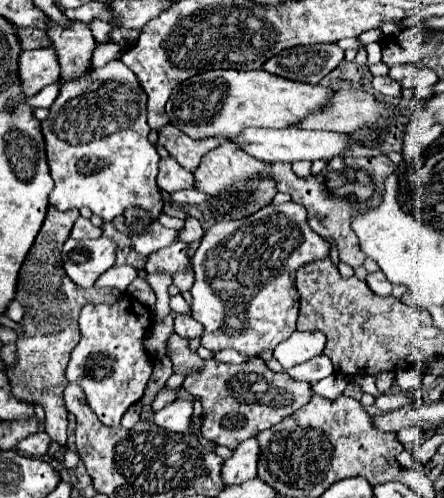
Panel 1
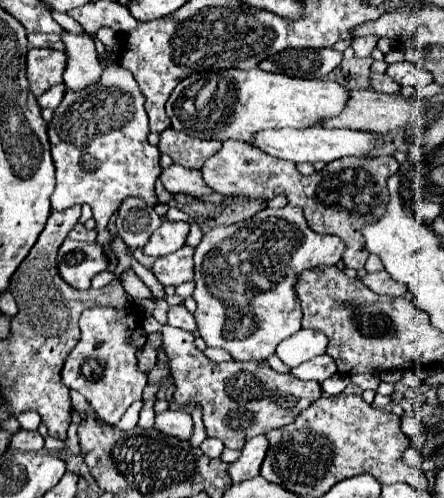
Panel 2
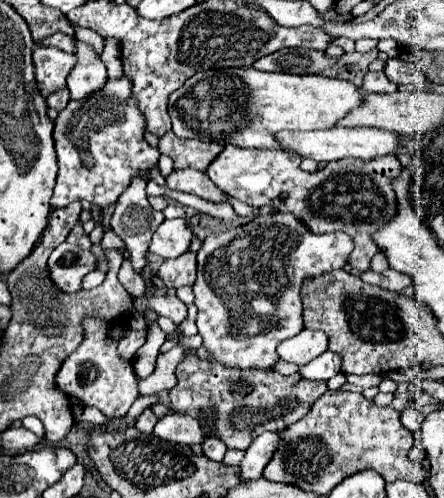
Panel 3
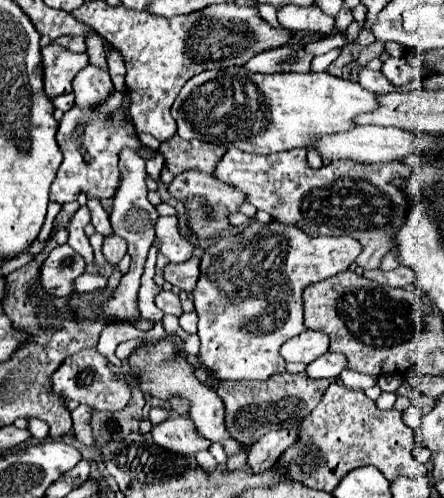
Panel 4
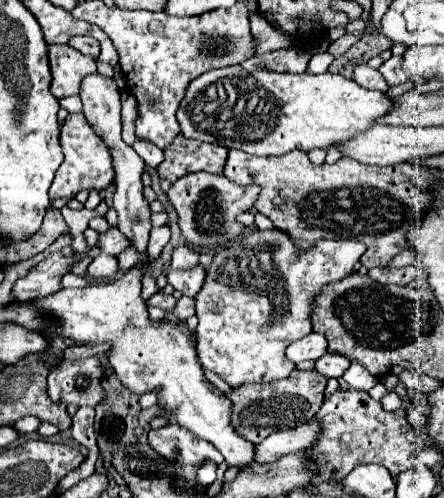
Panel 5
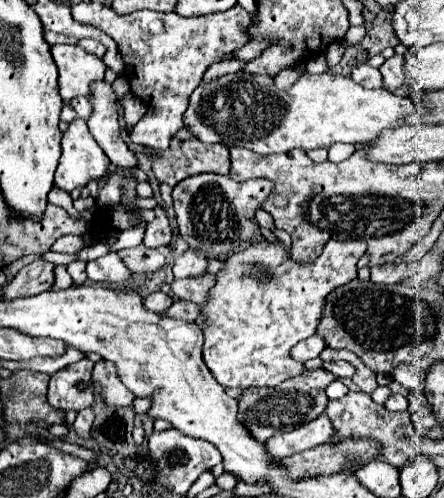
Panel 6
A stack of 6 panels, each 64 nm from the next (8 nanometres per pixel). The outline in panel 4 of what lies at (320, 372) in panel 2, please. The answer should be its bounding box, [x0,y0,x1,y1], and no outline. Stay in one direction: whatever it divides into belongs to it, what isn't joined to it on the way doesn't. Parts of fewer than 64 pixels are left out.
[306,352,346,380]

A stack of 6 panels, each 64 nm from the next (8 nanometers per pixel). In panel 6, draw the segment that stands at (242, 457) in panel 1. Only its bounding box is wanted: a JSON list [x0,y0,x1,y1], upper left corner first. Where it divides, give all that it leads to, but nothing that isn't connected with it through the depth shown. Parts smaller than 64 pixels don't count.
[266,414,336,458]

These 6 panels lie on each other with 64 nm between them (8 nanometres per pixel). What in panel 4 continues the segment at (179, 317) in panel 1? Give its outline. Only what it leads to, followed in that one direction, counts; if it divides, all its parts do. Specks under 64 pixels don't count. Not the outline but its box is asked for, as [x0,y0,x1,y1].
[154,292,182,316]

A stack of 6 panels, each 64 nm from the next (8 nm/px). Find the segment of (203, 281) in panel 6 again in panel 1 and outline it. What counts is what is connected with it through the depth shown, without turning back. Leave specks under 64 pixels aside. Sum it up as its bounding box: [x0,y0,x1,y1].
[146,242,190,276]

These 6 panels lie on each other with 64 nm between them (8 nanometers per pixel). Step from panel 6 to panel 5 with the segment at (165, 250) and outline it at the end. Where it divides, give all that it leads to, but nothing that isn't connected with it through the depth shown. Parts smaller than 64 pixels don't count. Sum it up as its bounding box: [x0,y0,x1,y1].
[120,248,148,272]

